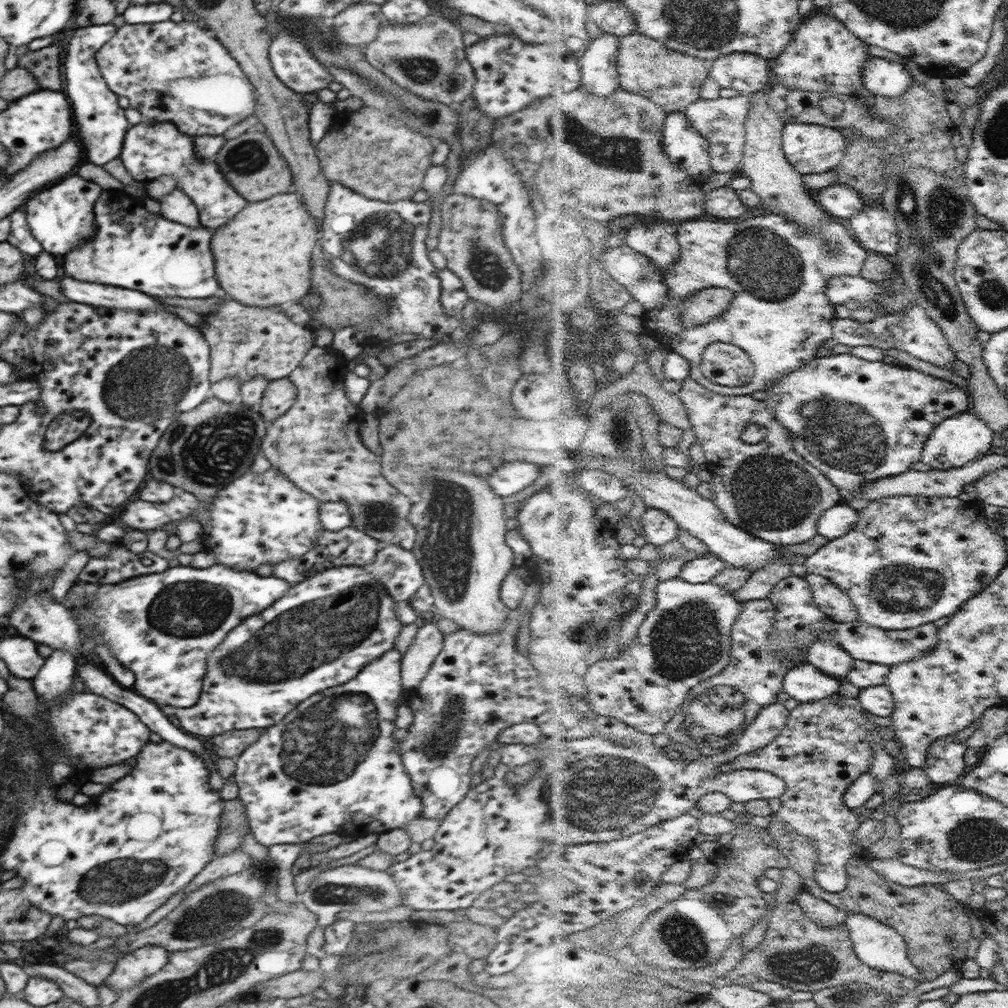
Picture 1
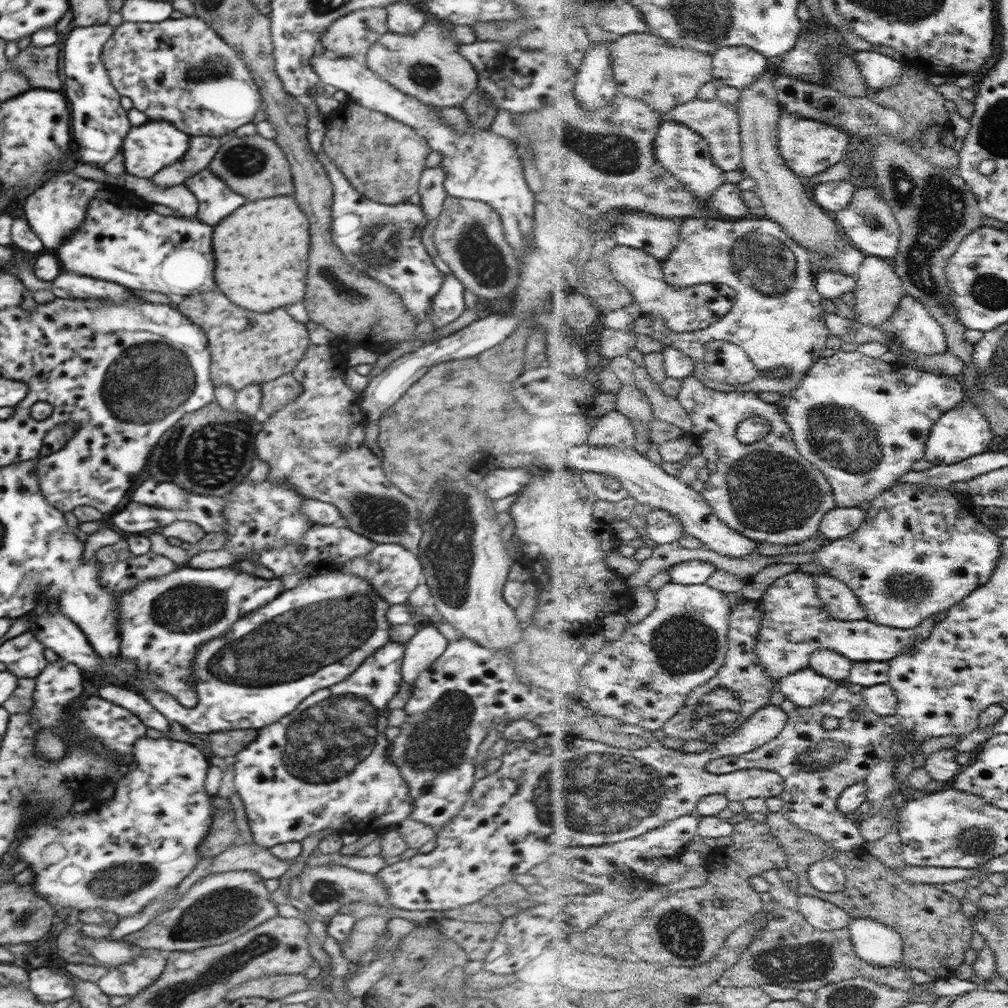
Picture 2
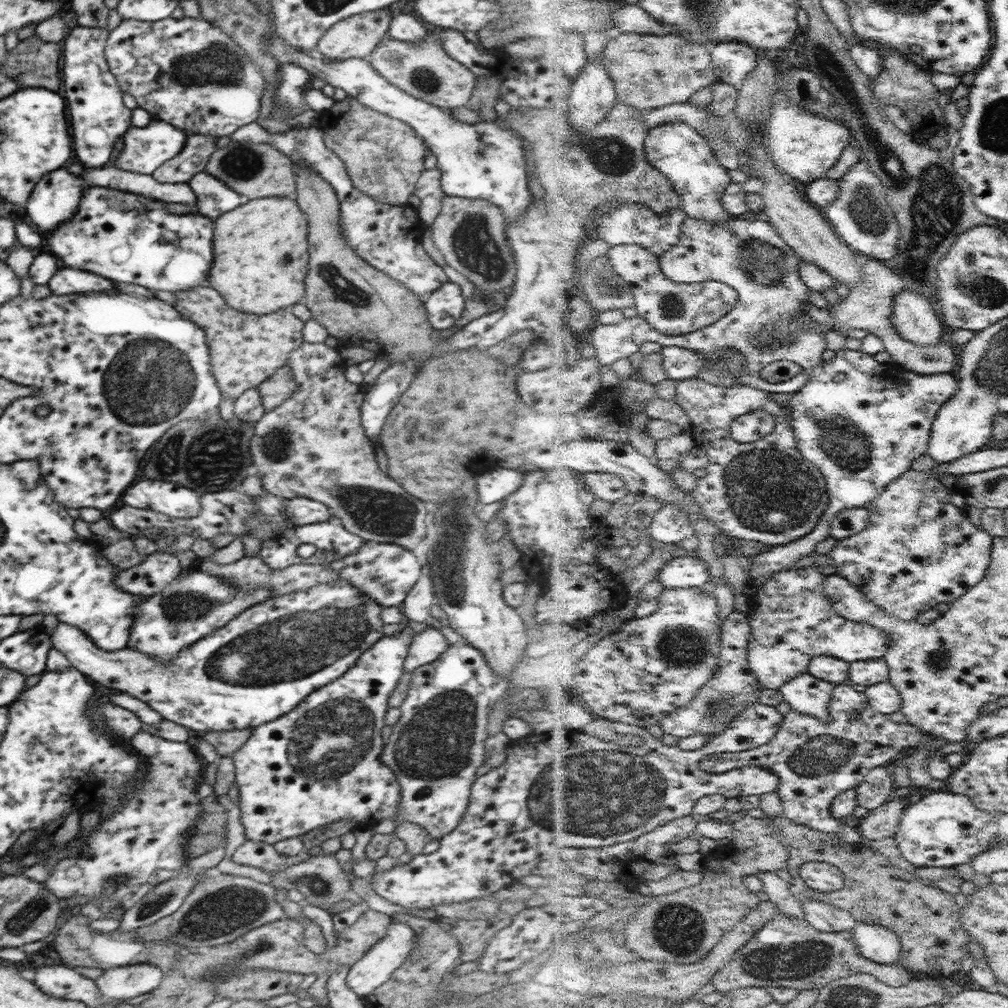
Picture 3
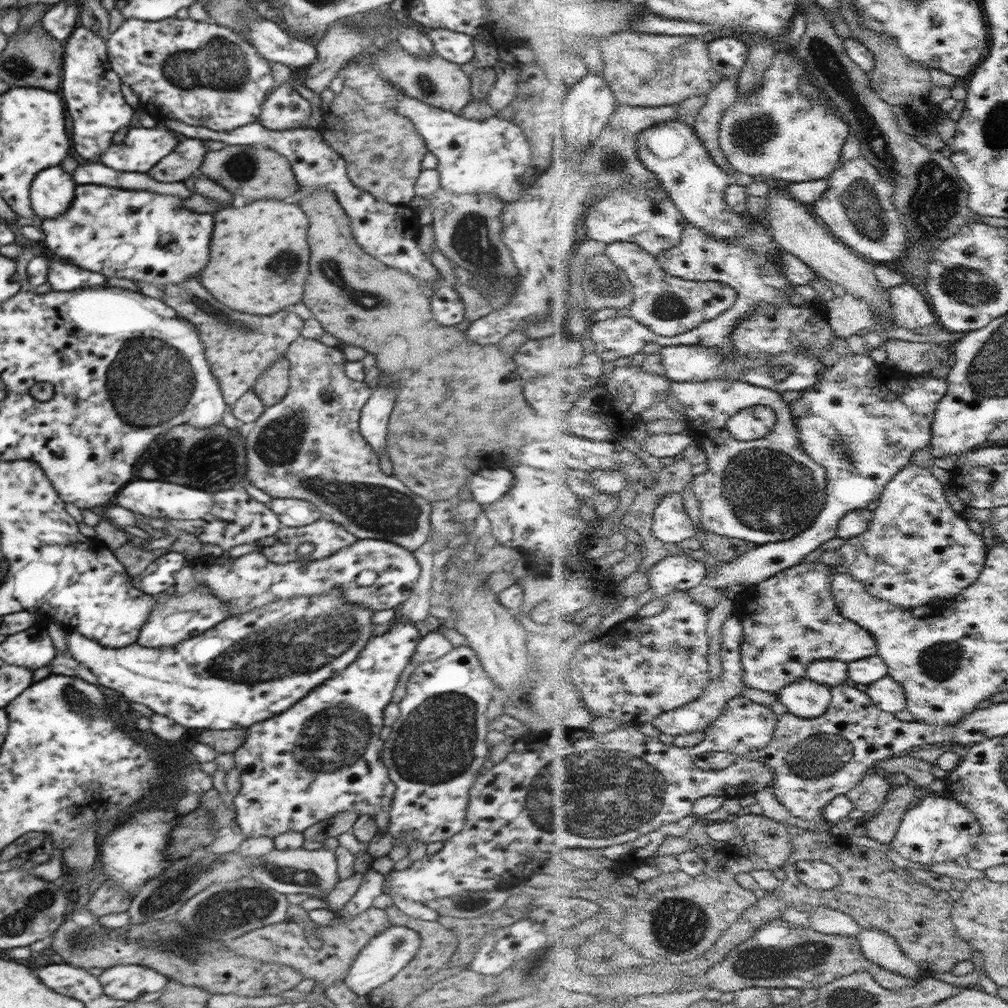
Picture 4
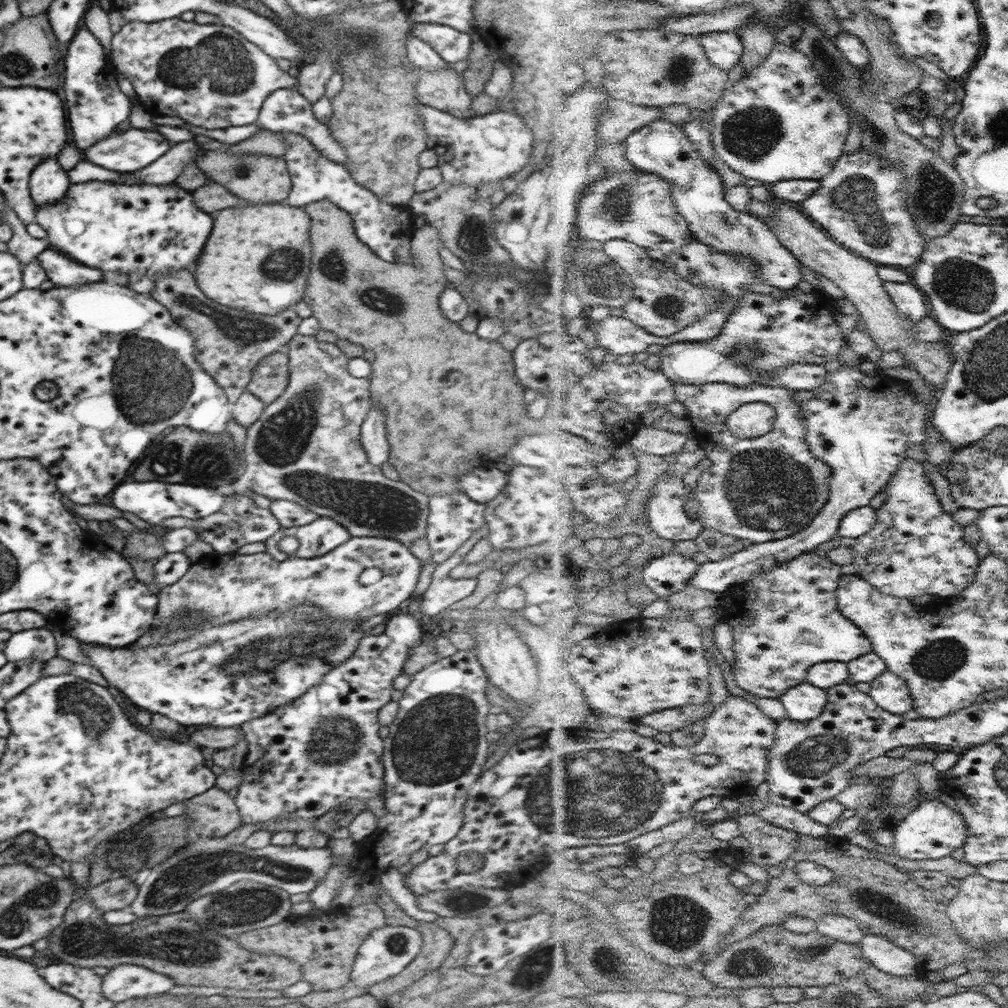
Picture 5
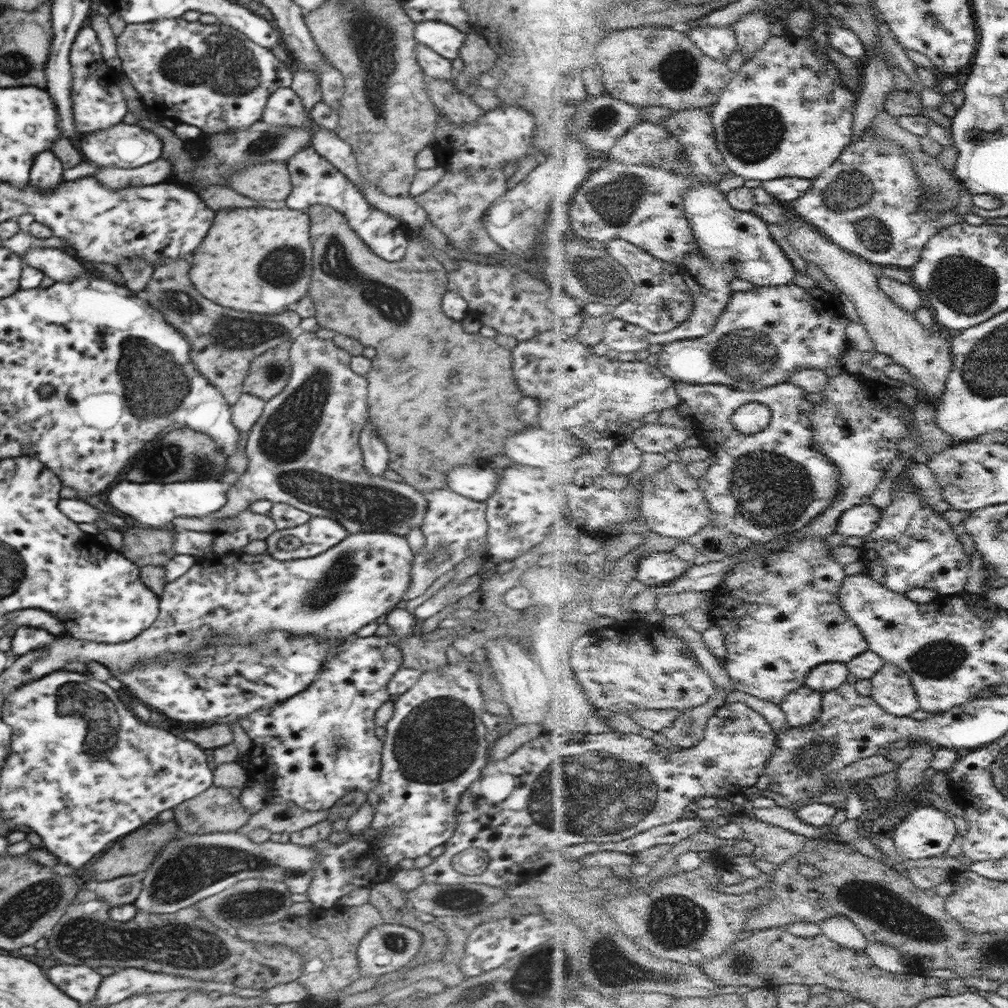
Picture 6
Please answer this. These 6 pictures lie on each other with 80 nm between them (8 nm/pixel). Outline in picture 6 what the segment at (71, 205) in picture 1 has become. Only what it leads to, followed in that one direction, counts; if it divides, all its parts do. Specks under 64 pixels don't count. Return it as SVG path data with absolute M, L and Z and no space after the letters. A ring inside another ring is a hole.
M51 151L36 155L29 174L29 183L39 190L52 190L64 181L62 163Z

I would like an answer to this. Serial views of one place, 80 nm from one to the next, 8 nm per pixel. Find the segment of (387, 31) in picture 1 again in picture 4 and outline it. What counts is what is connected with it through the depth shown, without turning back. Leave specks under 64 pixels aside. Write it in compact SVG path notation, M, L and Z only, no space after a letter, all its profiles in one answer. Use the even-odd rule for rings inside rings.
M389 43L383 45L375 56L378 69L386 74L392 85L400 88L409 97L457 115L461 113L461 108L472 102L470 78L460 65L448 62L449 60L435 51L429 57L419 57L404 52L397 43Z

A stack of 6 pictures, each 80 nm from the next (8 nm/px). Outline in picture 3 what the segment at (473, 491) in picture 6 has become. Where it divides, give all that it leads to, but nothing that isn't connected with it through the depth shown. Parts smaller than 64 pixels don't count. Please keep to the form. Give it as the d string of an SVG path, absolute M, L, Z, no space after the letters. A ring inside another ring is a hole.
M496 468L485 471L476 478L476 487L473 492L482 505L506 499L522 485L524 473L521 469Z

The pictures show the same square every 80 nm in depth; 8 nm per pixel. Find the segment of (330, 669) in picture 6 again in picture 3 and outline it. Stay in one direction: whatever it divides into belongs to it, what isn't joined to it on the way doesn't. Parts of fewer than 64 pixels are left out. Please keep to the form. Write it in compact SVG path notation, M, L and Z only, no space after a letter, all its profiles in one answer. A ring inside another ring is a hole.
M405 628L401 633L395 636L382 636L380 640L376 641L363 655L356 661L356 664L347 670L340 678L337 678L332 684L326 684L324 688L319 688L309 694L305 699L288 714L280 716L272 722L261 724L256 728L252 728L252 736L240 747L231 757L235 765L235 782L239 790L239 803L241 810L241 824L245 826L246 839L256 842L265 842L266 844L276 844L281 840L287 838L294 838L295 836L302 836L310 832L314 828L336 822L337 820L348 820L349 818L356 818L359 822L368 822L374 816L374 825L379 820L384 818L392 818L397 815L401 805L401 786L397 781L396 775L386 764L381 762L381 754L384 750L384 742L380 733L382 727L385 725L385 714L389 709L388 698L394 692L394 688L402 676L404 671L404 661L408 655L408 649L415 634L409 629Z

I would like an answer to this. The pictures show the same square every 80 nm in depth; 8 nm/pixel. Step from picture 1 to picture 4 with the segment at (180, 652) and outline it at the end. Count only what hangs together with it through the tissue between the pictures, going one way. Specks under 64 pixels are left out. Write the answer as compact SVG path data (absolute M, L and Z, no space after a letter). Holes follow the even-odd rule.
M202 587L199 591L188 591L180 596L168 597L164 602L158 601L153 604L150 616L144 628L140 630L136 643L146 648L176 646L222 623L228 618L229 610L229 605L223 604L223 600L211 593L208 587Z

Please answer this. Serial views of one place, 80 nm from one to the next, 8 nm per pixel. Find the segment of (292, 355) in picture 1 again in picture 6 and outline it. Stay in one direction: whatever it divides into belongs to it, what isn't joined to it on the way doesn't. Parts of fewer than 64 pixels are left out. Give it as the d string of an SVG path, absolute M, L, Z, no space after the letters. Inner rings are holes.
M180 258L154 267L150 282L144 291L135 295L138 298L146 299L154 308L163 312L168 324L180 330L189 340L191 344L190 360L217 389L220 389L220 392L223 392L224 398L229 404L233 405L244 392L244 379L247 378L251 362L267 350L287 342L295 336L299 331L301 316L290 308L277 315L248 314L248 312L236 312L236 310L222 308L222 306L206 300L204 296L200 296L200 292L192 286L192 282L188 278L188 272L190 272L190 262L180 260Z

